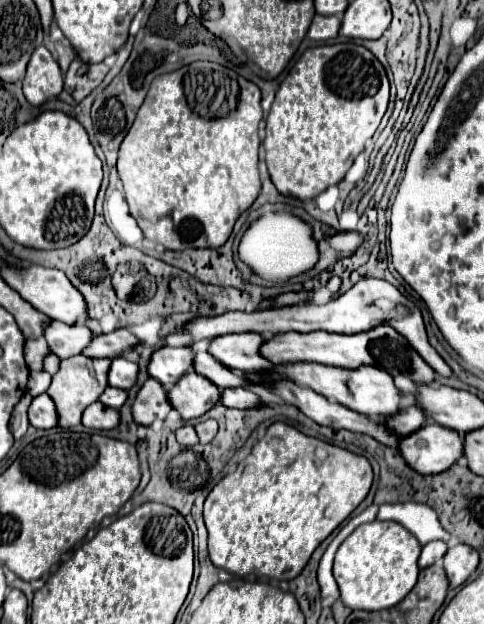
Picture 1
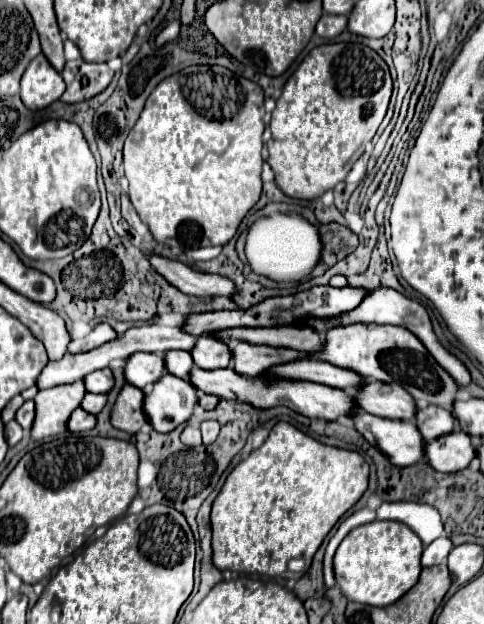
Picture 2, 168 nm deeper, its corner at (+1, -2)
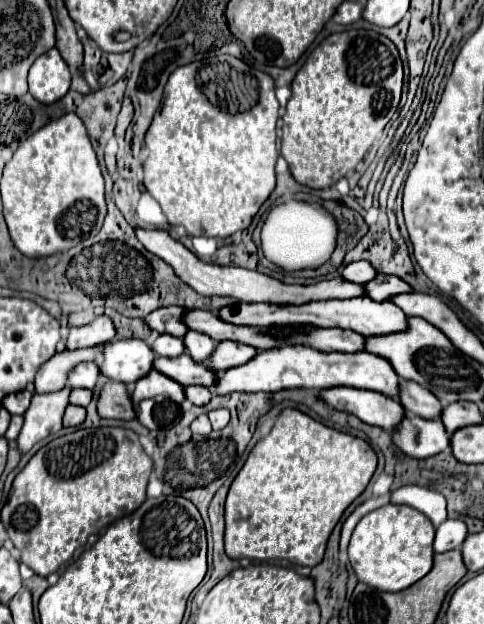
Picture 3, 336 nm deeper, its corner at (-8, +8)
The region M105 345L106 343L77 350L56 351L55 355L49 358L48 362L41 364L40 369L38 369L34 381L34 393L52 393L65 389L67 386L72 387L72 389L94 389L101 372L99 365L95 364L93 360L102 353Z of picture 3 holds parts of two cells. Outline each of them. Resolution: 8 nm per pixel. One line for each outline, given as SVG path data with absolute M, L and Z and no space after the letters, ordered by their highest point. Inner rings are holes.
M106 343L77 350L64 349L61 352L56 351L55 355L49 358L48 362L41 364L40 369L38 369L34 381L34 393L52 393L61 389L65 389L67 387L70 371L74 369L74 366L82 364L82 362L91 362L95 360L95 358L102 353L105 345Z
M82 362L70 371L67 386L72 387L72 389L94 389L100 375L99 365L95 362Z

